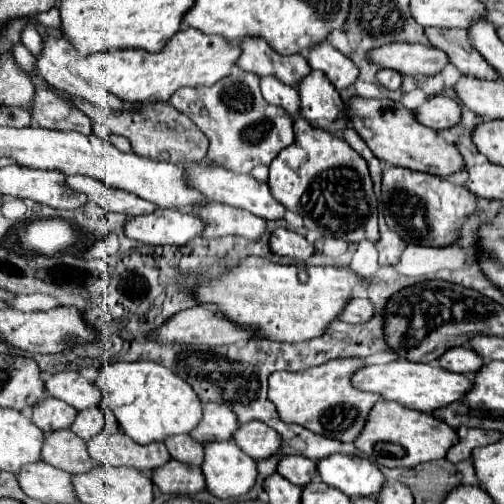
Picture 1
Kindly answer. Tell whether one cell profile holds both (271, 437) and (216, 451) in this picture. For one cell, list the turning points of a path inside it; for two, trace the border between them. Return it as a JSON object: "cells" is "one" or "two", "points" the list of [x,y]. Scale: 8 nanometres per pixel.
{"cells":"two","points":[[232,439],[236,442],[236,445],[238,445],[240,449],[243,449],[252,459],[255,459],[257,462]]}

